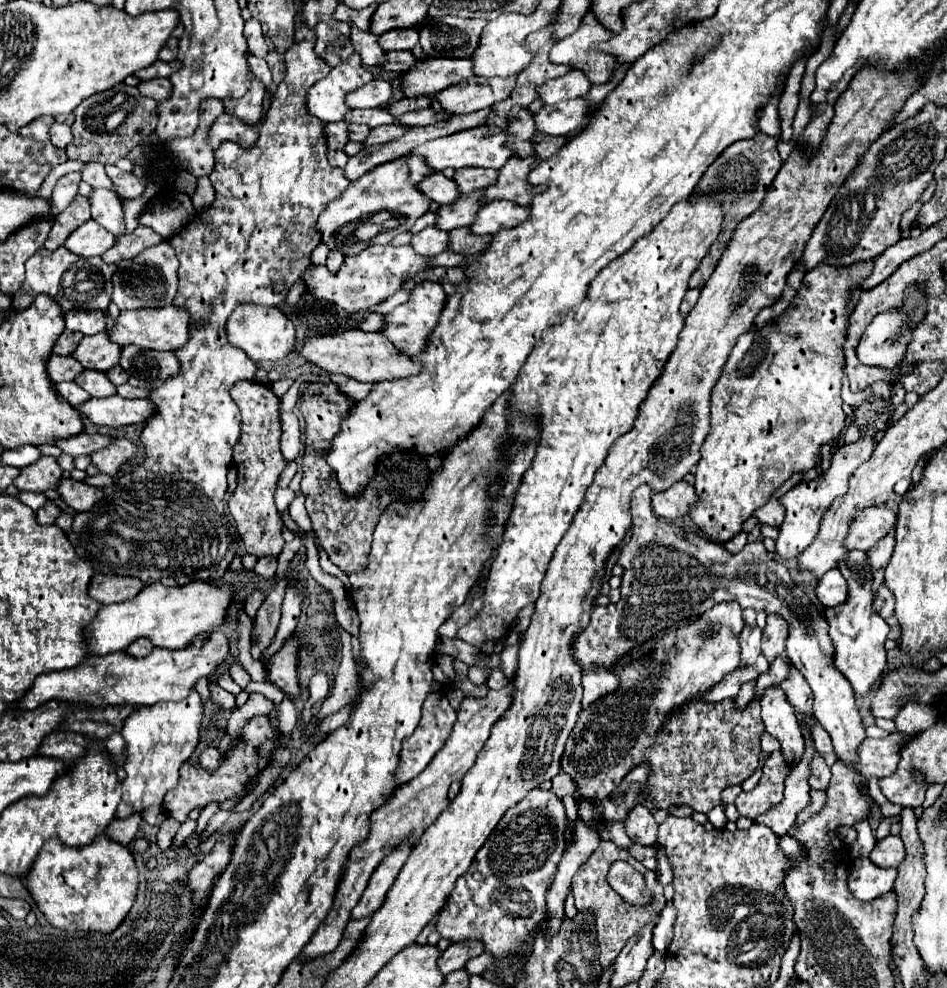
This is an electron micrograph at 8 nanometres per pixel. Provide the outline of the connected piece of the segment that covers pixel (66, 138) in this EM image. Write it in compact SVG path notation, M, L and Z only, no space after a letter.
M55 123L55 125L51 127L49 135L51 135L51 143L53 143L55 147L61 147L61 149L65 149L65 147L71 143L71 139L73 139L71 127L69 127L69 125L61 125L61 123Z

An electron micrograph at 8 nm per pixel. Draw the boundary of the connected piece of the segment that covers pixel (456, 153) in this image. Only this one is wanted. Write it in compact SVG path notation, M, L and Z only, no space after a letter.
M481 125L481 127L467 129L467 131L459 131L455 135L447 135L443 139L427 141L427 143L415 147L413 153L425 157L429 167L433 167L435 171L443 171L445 167L453 167L453 169L461 169L461 167L499 169L499 167L503 167L503 163L507 163L509 157L515 155L515 151L509 145L505 145L505 141L507 141L507 129L491 133L489 125Z

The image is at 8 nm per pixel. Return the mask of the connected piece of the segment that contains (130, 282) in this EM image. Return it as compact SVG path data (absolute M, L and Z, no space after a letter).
M163 241L147 251L139 253L135 259L119 263L117 273L113 275L113 303L123 311L131 307L165 307L173 303L177 293L177 267L179 261L175 257L173 247Z

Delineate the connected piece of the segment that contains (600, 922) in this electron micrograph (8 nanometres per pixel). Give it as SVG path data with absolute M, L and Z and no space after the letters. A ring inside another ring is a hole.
M601 841L599 847L591 853L591 859L587 859L587 863L583 863L583 867L579 867L579 871L575 873L575 879L571 883L571 891L573 891L573 897L575 897L575 907L579 911L593 911L597 915L597 937L599 937L599 947L601 947L599 961L601 961L603 967L611 965L615 961L615 957L619 955L619 951L623 949L625 941L629 937L633 937L651 919L651 915L655 911L663 909L663 905L665 905L663 887L655 879L655 873L645 869L641 863L637 863L627 851L621 851L619 847L615 847L613 843L607 843L607 841ZM617 859L629 861L645 877L647 889L653 893L651 903L647 903L647 905L631 905L623 897L619 897L619 893L615 893L611 889L611 885L607 883L607 871L609 871L609 865L613 861L617 861Z

